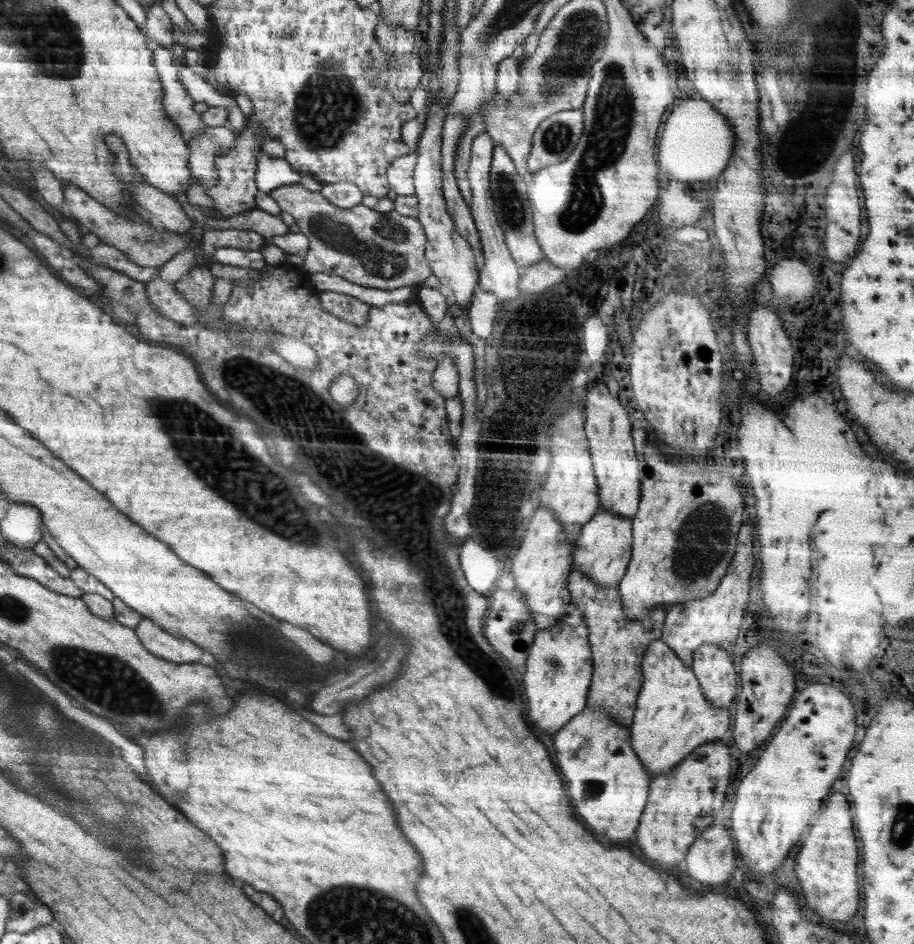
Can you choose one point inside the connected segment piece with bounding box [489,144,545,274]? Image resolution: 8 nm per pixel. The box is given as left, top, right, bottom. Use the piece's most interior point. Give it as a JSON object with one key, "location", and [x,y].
{"location":[512,208]}

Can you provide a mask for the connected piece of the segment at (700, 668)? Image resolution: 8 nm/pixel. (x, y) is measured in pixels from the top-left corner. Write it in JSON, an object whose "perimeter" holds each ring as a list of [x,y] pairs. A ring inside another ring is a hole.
{"perimeter":[[[704,643],[693,654],[691,667],[712,708],[724,710],[734,705],[740,678],[728,652],[714,643]]]}

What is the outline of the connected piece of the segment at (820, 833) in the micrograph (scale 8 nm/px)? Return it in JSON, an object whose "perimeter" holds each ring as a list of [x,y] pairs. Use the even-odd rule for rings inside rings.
{"perimeter":[[[834,794],[822,806],[820,816],[810,826],[808,838],[796,860],[796,874],[808,906],[824,920],[850,920],[858,910],[858,846],[854,822],[844,794]]]}

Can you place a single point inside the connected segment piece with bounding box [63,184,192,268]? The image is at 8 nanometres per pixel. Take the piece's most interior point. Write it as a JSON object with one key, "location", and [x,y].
{"location":[147,246]}

